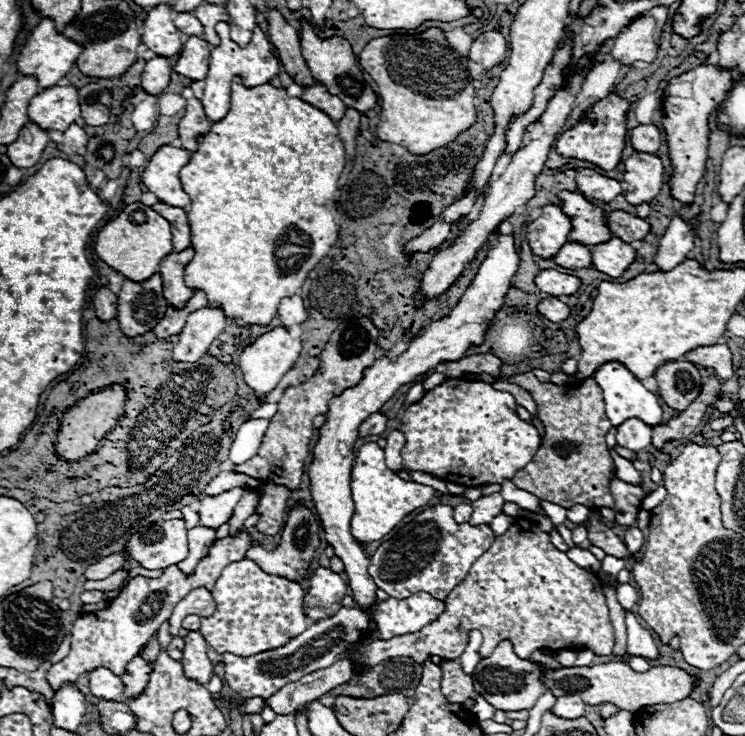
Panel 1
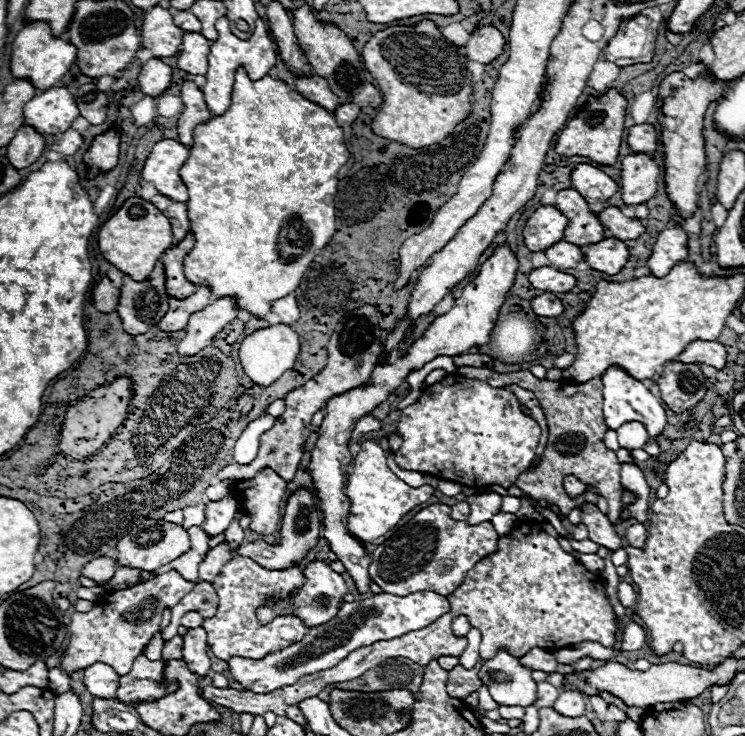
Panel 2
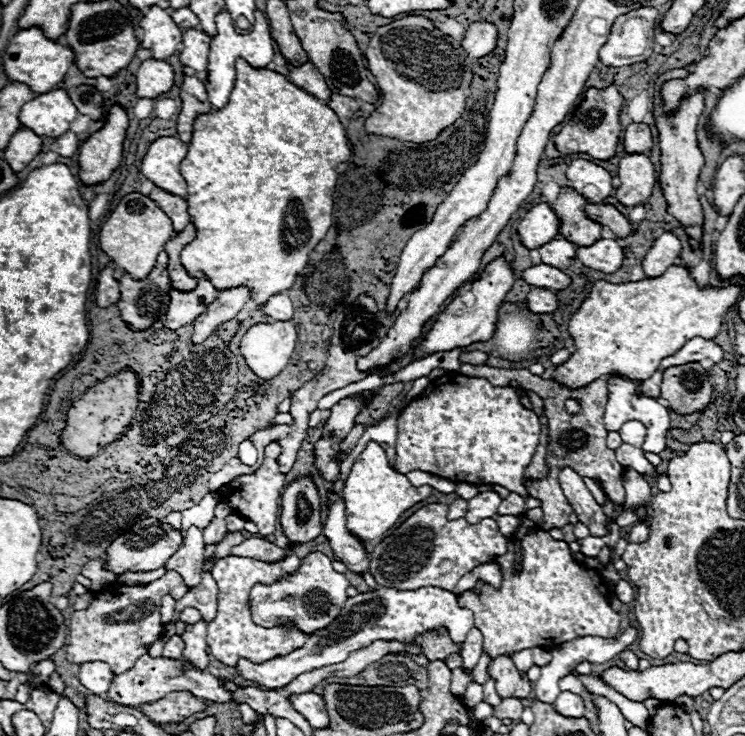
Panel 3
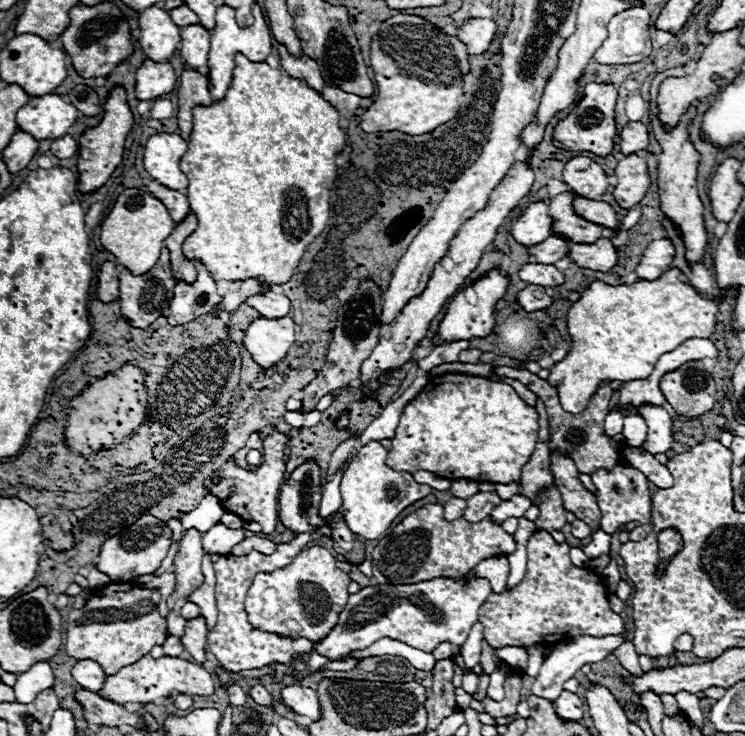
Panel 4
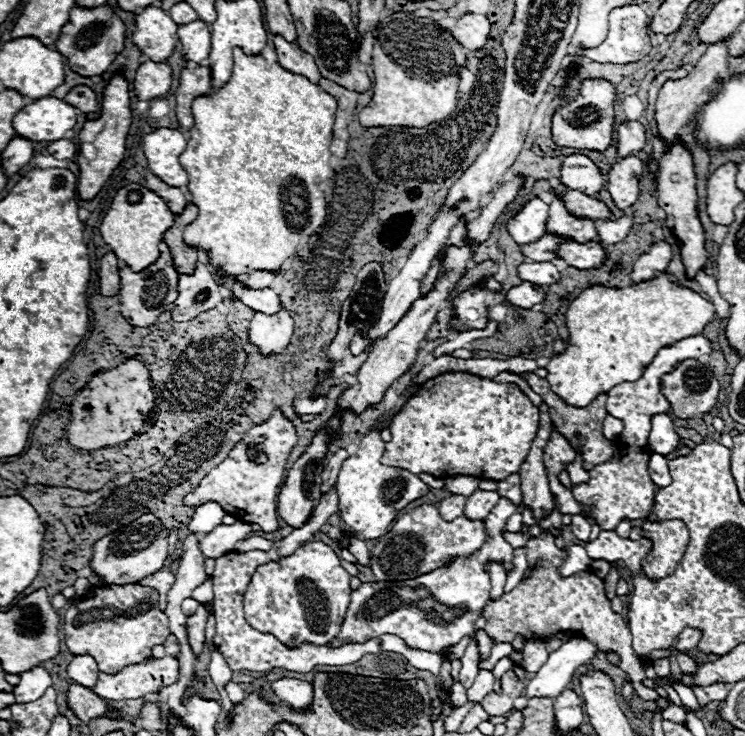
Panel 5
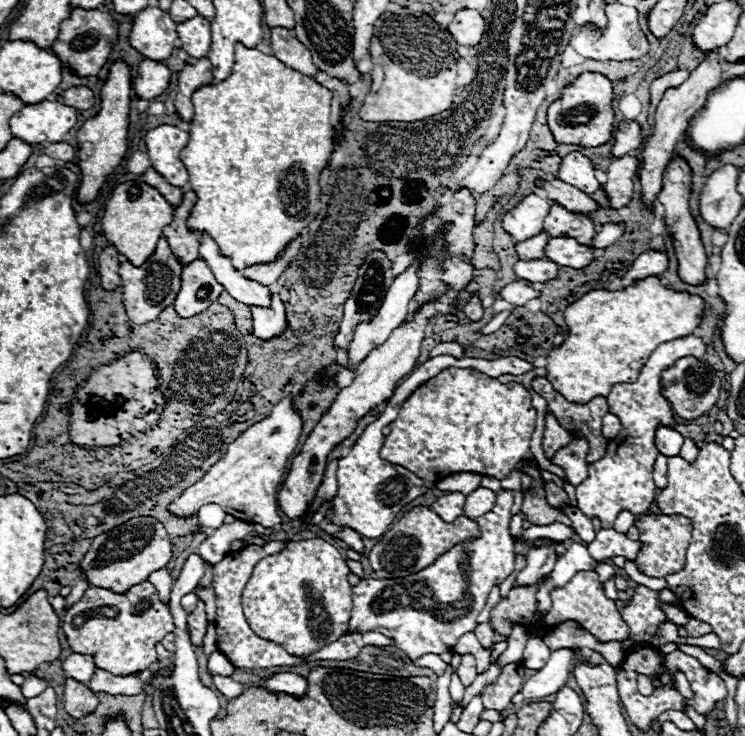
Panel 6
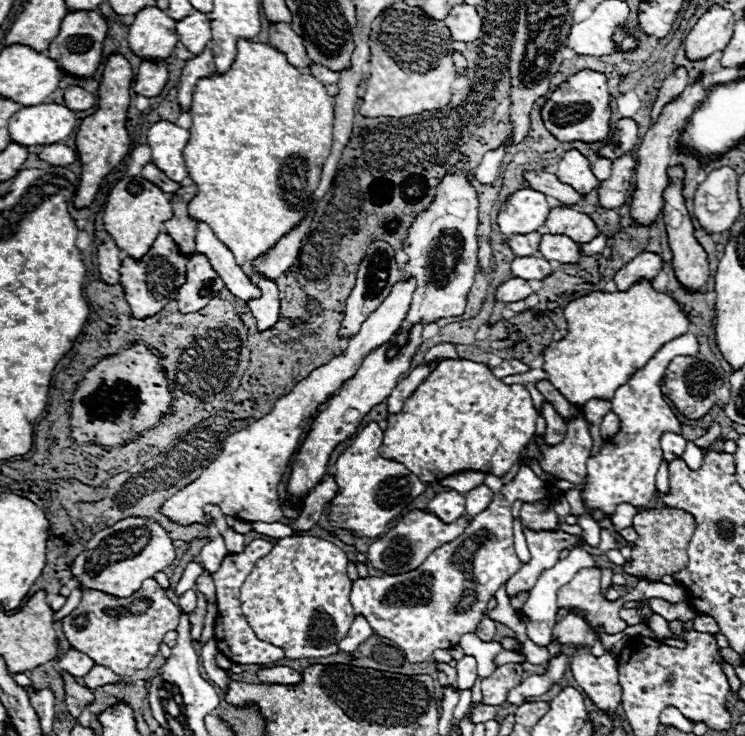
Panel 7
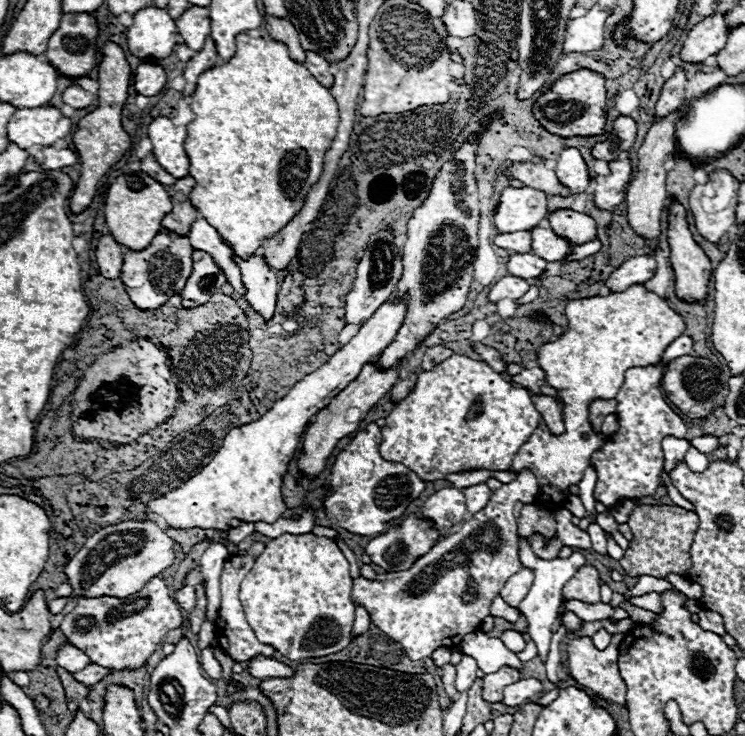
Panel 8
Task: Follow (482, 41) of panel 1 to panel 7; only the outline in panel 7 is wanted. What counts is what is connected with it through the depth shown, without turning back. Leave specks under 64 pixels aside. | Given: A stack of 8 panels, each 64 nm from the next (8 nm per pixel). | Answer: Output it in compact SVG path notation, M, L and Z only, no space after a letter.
M456 4L444 22L446 22L448 30L452 32L452 38L460 40L460 42L476 40L482 32L482 20L480 20L476 8L468 6L468 4Z

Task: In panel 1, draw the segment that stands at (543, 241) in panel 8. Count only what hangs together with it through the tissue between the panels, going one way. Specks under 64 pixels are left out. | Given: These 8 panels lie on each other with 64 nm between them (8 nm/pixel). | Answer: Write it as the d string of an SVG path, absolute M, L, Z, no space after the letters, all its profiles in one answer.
M612 238L604 244L590 246L592 254L592 266L598 272L604 272L612 278L618 278L624 274L624 270L634 262L636 252L630 244L622 242L620 238Z

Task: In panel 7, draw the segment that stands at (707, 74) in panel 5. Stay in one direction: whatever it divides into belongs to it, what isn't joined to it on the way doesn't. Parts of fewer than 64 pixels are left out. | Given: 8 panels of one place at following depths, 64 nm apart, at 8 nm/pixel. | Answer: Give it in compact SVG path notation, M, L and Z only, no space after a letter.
M700 82L686 86L684 94L662 110L660 118L654 122L654 126L650 126L650 130L642 138L642 144L638 148L638 162L636 162L636 188L630 194L630 216L636 224L652 226L658 220L658 214L664 208L664 190L668 186L666 170L668 170L670 156L674 154L674 150L680 144L680 132L682 132L686 120L694 112L696 104L702 102L704 98L706 98L706 90L700 88Z

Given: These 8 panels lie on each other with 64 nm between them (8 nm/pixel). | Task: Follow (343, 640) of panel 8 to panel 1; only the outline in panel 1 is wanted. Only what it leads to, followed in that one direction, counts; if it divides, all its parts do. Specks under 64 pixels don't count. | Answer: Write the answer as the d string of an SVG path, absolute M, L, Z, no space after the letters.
M318 566L308 576L308 590L304 594L304 616L312 622L326 620L338 612L340 600L346 596L348 584L330 568Z

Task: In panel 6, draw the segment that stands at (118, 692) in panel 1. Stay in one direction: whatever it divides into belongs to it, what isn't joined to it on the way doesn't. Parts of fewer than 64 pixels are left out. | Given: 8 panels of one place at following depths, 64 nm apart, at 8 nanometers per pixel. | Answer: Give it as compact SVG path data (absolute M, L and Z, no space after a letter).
M72 652L62 662L62 668L64 668L64 674L66 676L70 676L70 678L82 682L82 684L88 684L90 676L96 670L96 664L94 664L94 660L88 654L76 654L76 652Z

